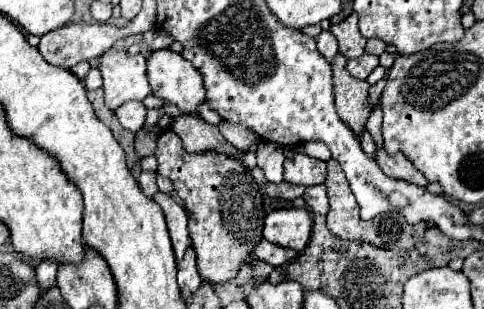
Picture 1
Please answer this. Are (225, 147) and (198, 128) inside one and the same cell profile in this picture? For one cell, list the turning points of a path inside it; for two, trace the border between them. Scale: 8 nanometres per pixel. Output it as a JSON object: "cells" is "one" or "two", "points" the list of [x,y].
{"cells":"one","points":[[210,137]]}

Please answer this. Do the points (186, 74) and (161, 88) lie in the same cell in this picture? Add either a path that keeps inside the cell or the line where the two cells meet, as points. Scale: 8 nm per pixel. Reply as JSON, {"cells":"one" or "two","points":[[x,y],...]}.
{"cells":"one","points":[[172,76]]}

